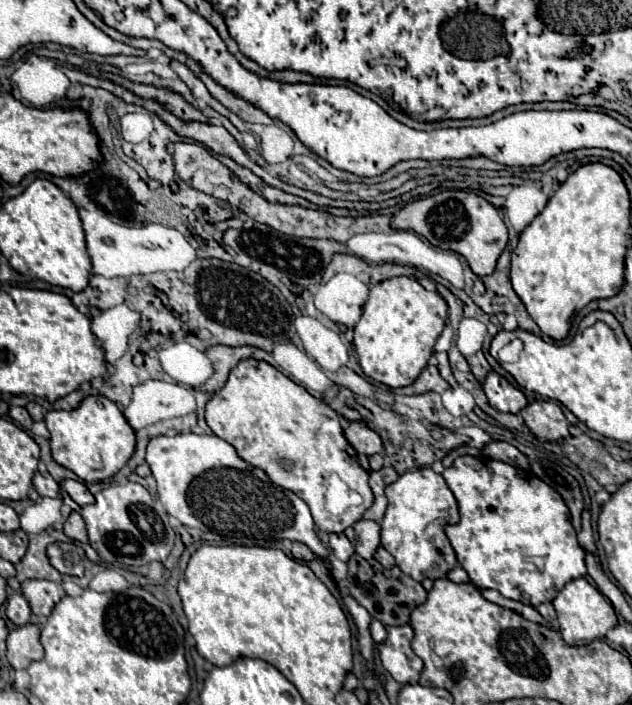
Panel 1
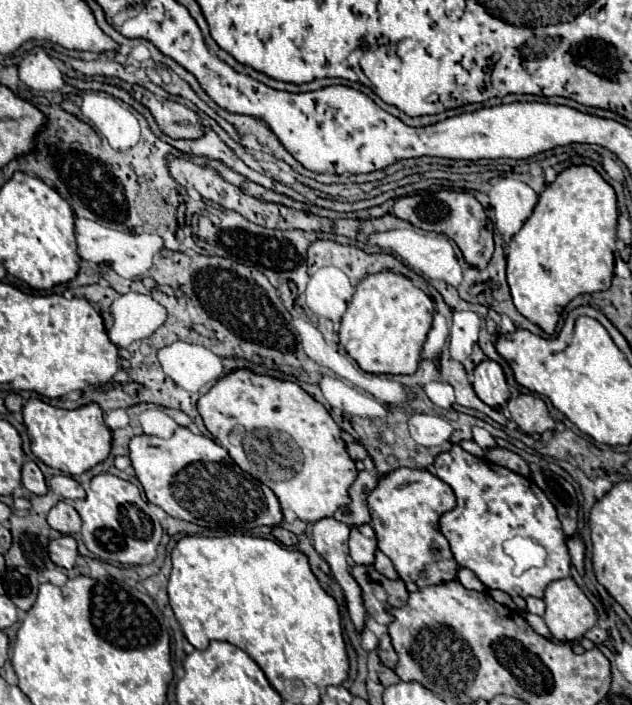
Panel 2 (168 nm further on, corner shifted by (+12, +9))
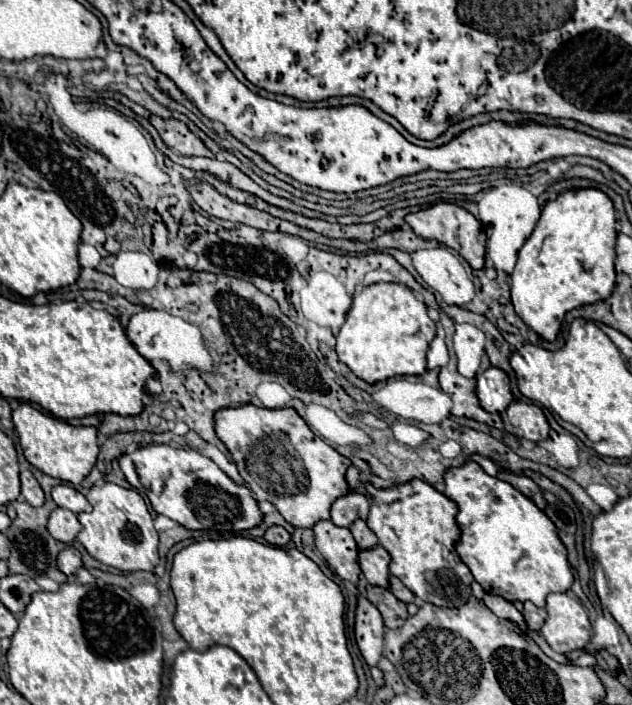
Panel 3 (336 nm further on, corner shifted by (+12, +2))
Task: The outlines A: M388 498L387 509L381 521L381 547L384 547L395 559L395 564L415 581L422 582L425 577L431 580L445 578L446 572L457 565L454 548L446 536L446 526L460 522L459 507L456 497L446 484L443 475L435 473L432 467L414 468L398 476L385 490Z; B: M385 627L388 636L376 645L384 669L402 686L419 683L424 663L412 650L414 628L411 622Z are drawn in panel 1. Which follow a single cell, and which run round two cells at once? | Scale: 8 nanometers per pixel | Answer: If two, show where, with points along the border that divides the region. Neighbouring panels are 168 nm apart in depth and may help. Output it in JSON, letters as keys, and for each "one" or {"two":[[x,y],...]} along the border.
{"A":"one","B":"one"}

